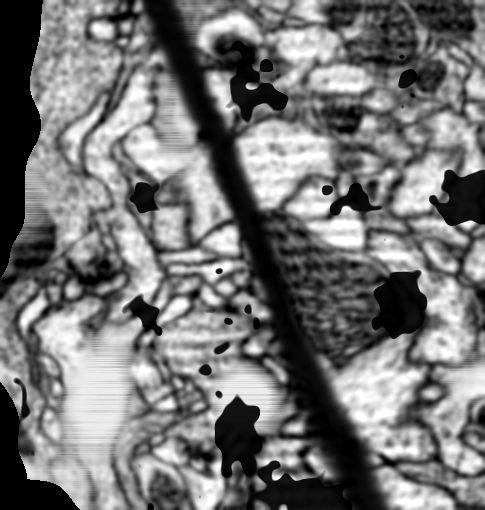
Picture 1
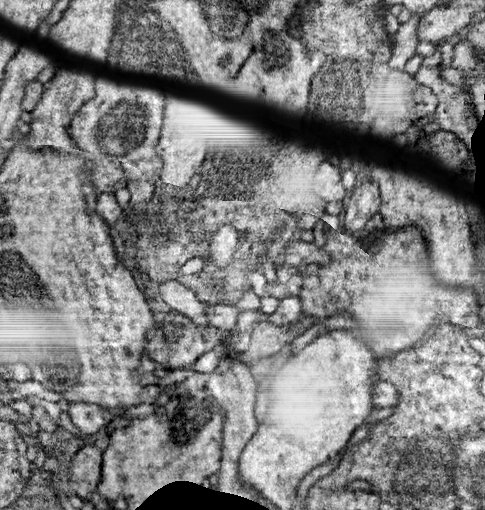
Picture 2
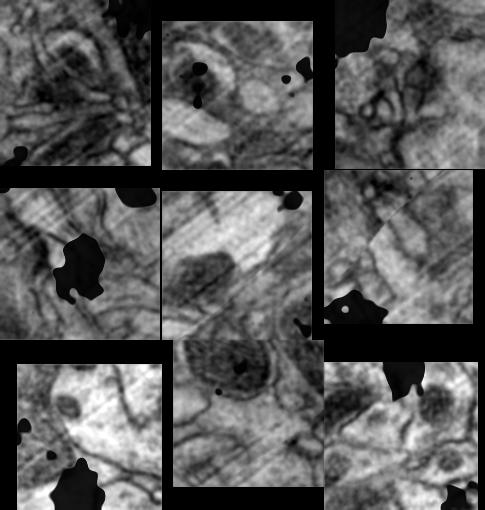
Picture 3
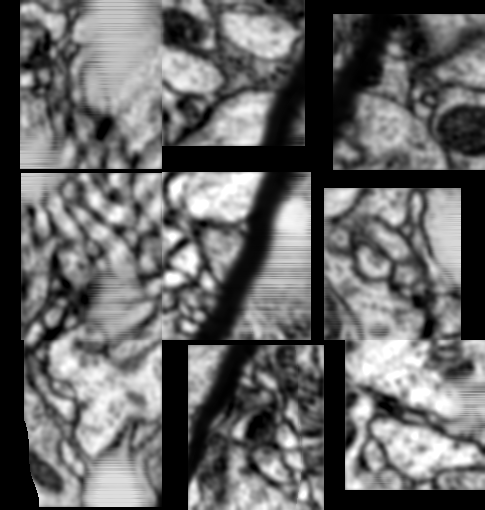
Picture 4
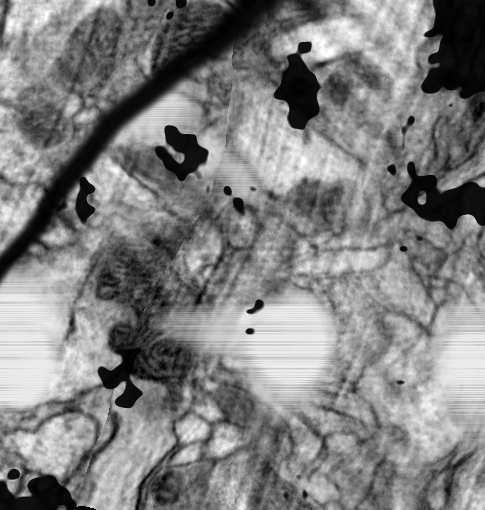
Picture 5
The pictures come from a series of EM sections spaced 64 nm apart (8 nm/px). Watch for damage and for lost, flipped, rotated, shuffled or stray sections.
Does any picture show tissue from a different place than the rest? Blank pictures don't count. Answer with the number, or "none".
2

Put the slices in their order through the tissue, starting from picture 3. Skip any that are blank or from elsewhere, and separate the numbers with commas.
3, 5, 4, 1

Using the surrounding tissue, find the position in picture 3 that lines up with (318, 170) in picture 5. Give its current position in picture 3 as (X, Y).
(205, 244)

